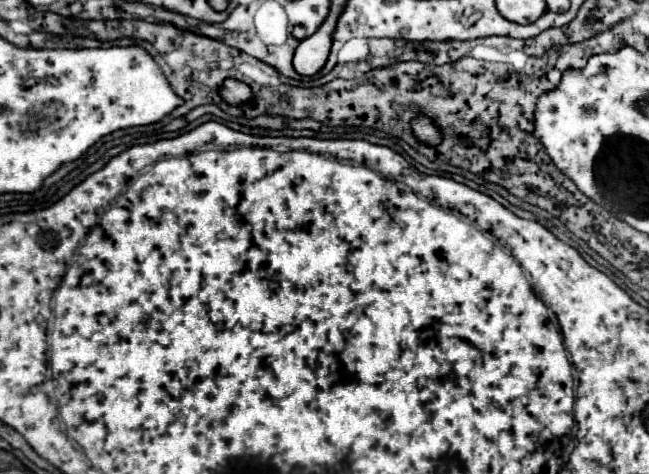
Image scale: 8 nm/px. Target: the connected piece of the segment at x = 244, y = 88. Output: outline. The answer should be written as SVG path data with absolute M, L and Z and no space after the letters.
M226 78L220 88L218 88L220 98L230 104L230 106L244 106L244 104L254 104L254 92L248 84L234 80L234 78Z

